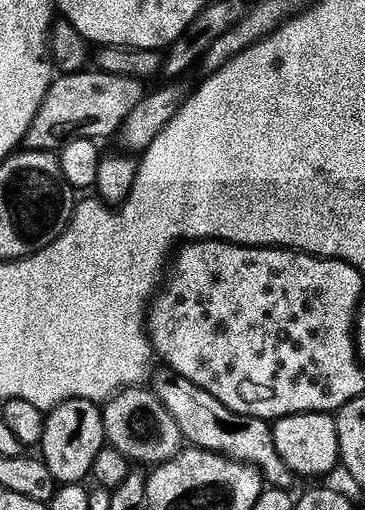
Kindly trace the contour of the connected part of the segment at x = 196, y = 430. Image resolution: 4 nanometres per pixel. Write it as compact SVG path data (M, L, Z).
M167 368L157 369L151 375L150 389L156 399L168 409L170 416L174 416L174 424L178 424L180 437L185 443L201 446L204 450L212 450L215 454L224 454L228 458L255 466L269 485L280 489L291 487L294 475L278 455L271 423L267 419L246 416L226 408L226 404L210 396L206 388L198 388L198 384L186 380L186 376Z

